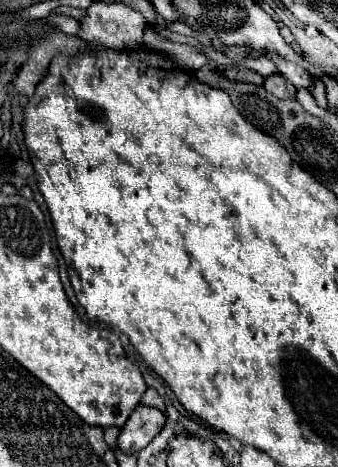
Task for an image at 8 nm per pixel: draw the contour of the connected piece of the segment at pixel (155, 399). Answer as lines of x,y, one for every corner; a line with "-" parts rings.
148,388
145,395
141,398
141,404
147,406
153,406
160,409
166,416
166,408
161,396
153,389

